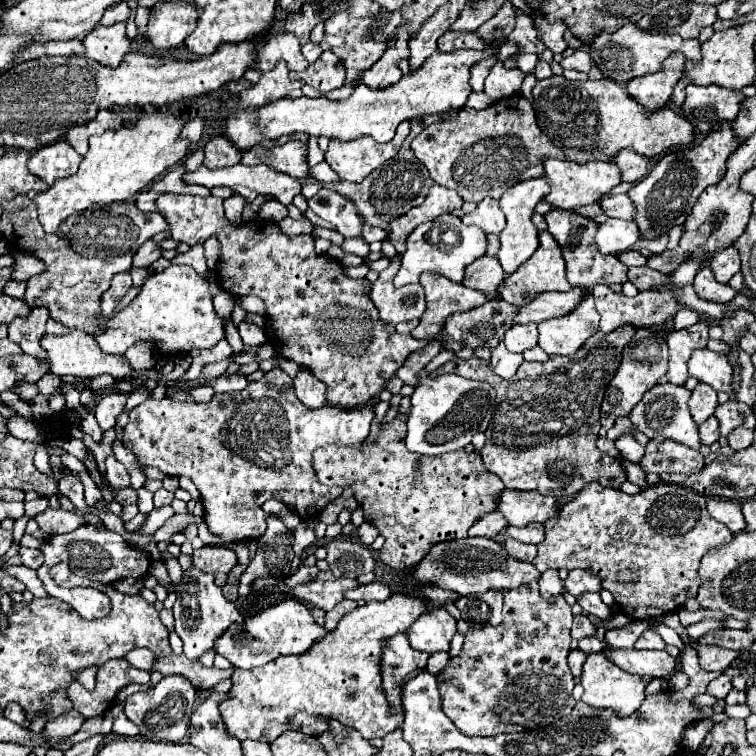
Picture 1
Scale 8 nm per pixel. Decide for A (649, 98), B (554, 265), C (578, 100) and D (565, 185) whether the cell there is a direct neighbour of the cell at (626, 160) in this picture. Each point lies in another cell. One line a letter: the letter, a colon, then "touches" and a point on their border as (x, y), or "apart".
A: apart
B: apart
C: touches (632, 150)
D: touches (618, 170)

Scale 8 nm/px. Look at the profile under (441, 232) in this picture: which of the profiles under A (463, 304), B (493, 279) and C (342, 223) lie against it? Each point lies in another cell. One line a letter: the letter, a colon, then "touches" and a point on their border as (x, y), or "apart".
A: touches (439, 274)
B: touches (469, 264)
C: apart

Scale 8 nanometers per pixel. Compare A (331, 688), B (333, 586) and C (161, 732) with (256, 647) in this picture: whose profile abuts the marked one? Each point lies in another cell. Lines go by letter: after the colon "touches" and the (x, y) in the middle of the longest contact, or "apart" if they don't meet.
A: touches (280, 655)
B: touches (301, 601)
C: apart

